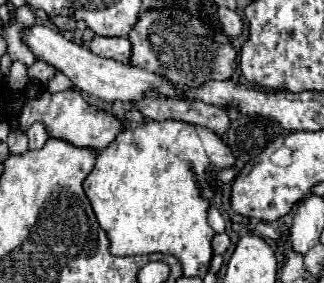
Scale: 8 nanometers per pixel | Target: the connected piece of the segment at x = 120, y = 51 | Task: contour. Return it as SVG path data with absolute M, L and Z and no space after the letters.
M96 35L88 43L90 51L108 59L114 59L118 63L128 63L130 59L130 41L126 37L102 37Z

